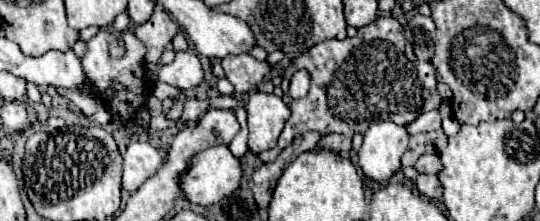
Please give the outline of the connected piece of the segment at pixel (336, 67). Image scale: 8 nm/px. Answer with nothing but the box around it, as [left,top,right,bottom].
[259,16,441,162]

